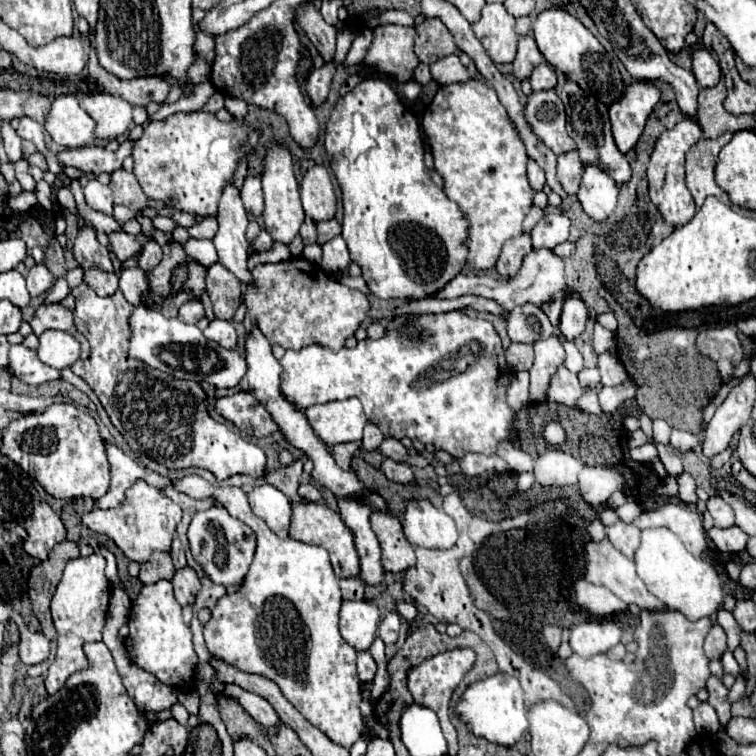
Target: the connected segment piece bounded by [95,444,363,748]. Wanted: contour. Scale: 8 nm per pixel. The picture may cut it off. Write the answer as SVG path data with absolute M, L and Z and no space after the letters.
M107 444L107 456L111 464L111 488L109 492L95 502L97 508L115 508L123 502L125 490L135 484L137 480L145 480L149 486L155 486L159 490L167 486L175 486L175 490L195 498L215 498L221 506L229 510L229 514L241 522L245 522L257 536L257 552L251 562L251 568L247 576L243 578L241 586L233 594L225 594L219 598L215 608L211 610L211 620L205 624L205 644L207 650L219 658L223 658L227 664L243 670L253 672L259 676L265 676L273 680L283 696L325 736L329 736L333 742L339 742L341 746L351 748L351 744L363 734L363 716L359 714L359 702L361 702L361 680L357 674L357 652L341 638L339 634L339 608L341 608L341 590L339 590L339 578L333 574L329 554L321 546L305 544L293 538L281 538L277 536L261 518L257 518L247 502L247 496L241 488L233 486L217 486L207 482L205 478L197 474L181 476L175 482L171 482L167 476L161 476L157 472L147 472L137 460L123 454L115 444Z

